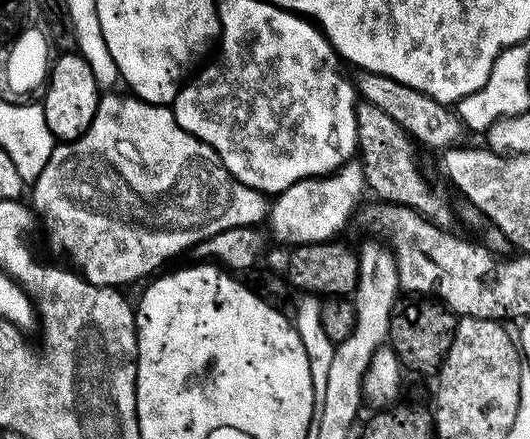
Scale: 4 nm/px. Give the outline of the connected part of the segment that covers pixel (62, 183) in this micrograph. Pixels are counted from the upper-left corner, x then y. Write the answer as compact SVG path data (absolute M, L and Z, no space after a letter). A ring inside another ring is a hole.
M132 94L124 95L102 95L89 129L77 140L58 143L53 149L51 158L47 158L47 166L43 166L43 174L39 174L39 178L32 181L31 184L32 207L39 213L40 219L42 216L49 223L50 238L73 259L72 267L79 275L100 288L122 286L121 284L129 284L132 280L139 279L140 276L148 277L150 275L148 272L152 268L159 267L161 260L167 259L168 256L173 256L176 252L183 251L184 248L192 249L202 240L209 240L221 231L231 230L233 227L260 225L267 216L266 193L257 192L254 188L249 188L243 182L236 180L227 170L227 166L223 166L219 154L215 154L215 150L211 146L207 146L207 142L195 138L187 130L183 130L183 126L179 126L172 107L149 104L145 100L138 100Z

